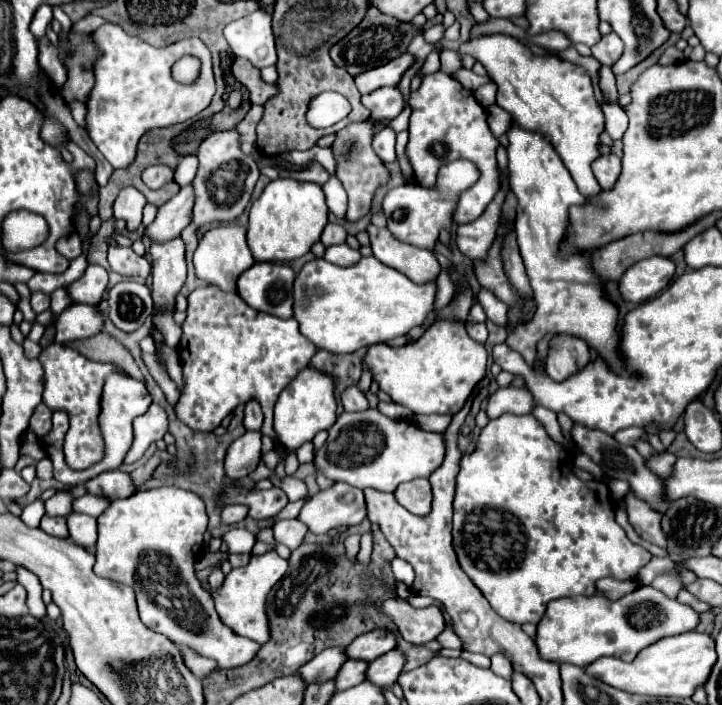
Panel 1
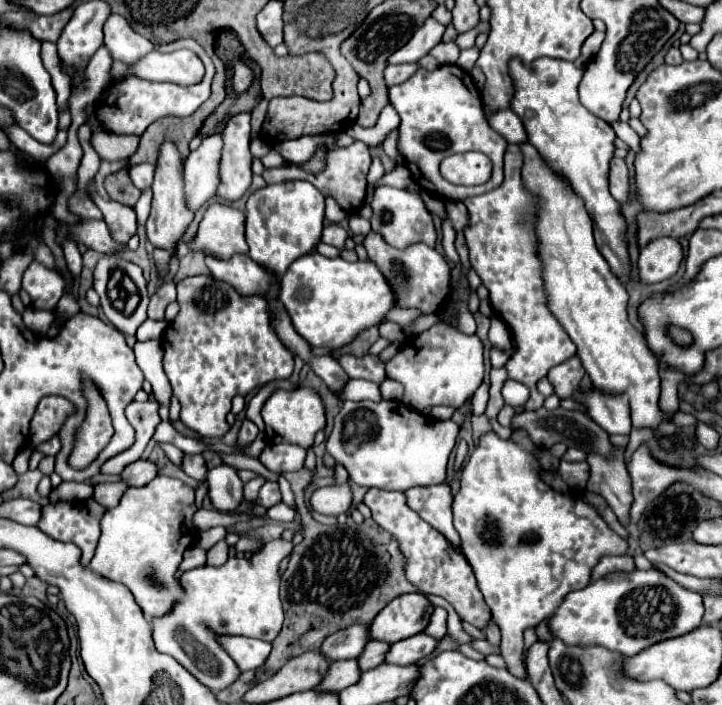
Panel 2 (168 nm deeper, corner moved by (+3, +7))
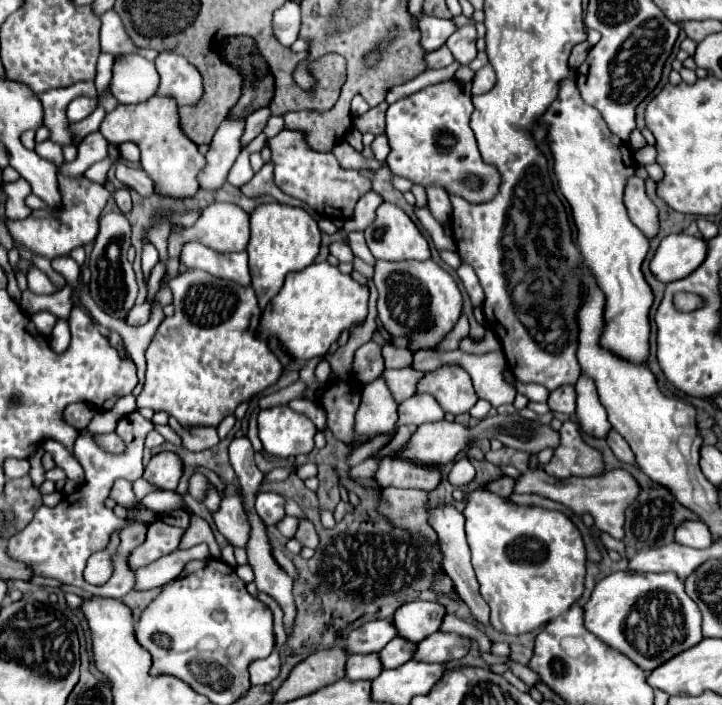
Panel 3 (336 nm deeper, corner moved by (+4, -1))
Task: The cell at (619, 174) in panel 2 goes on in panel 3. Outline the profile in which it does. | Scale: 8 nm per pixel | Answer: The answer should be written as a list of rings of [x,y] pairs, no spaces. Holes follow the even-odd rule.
[[[632,176],[628,180],[626,192],[624,192],[624,204],[626,204],[628,216],[634,222],[634,226],[640,228],[640,232],[644,232],[644,236],[648,240],[652,240],[658,234],[658,230],[660,230],[660,224],[658,224],[658,208],[648,198],[646,186],[644,186],[644,180],[642,178]]]

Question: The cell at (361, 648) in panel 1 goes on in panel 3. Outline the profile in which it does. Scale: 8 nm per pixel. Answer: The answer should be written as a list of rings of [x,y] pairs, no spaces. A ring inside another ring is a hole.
[[[410,602],[394,614],[394,626],[400,636],[418,644],[440,630],[446,608],[438,602]]]

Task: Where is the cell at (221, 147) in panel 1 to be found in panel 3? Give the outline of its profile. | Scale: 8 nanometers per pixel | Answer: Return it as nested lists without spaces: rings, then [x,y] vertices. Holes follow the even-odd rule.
[[[260,108],[260,110],[256,110],[254,114],[250,114],[248,118],[246,118],[246,130],[244,130],[244,136],[242,136],[242,144],[246,146],[248,142],[252,142],[262,130],[264,130],[264,126],[268,124],[268,118],[272,116],[272,112],[270,112],[270,108]]]

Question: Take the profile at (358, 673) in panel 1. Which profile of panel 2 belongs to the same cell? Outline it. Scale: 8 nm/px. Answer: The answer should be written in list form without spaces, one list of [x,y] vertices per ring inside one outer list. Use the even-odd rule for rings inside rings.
[[[385,642],[365,644],[365,652],[361,652],[361,656],[357,658],[357,664],[361,664],[361,672],[379,666],[385,660],[387,650],[389,650],[389,644],[385,644]]]

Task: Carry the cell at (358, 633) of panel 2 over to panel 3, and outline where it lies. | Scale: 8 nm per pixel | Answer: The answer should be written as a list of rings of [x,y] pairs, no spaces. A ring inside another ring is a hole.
[[[374,620],[350,632],[346,640],[346,650],[350,654],[368,654],[380,652],[392,638],[396,638],[396,626],[392,620]]]

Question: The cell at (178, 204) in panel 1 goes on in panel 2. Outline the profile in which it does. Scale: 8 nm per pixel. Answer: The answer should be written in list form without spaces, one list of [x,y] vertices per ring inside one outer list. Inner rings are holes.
[[[219,134],[207,136],[185,162],[185,202],[189,204],[191,212],[197,212],[209,198],[215,196],[215,188],[219,184],[221,146]]]

